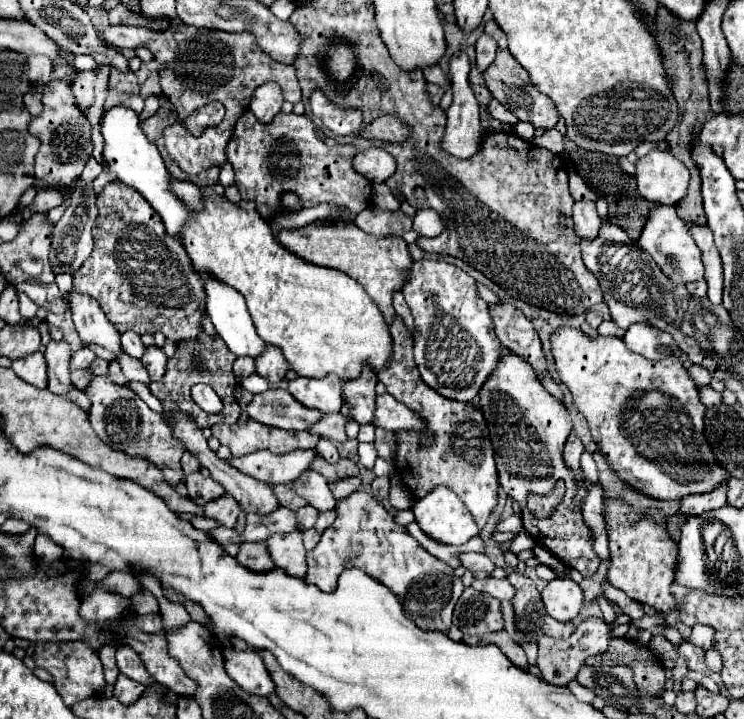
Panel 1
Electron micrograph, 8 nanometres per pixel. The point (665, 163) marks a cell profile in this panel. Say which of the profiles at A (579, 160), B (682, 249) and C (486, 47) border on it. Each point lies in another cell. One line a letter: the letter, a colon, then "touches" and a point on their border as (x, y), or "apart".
A: touches (641, 194)
B: touches (665, 205)
C: apart

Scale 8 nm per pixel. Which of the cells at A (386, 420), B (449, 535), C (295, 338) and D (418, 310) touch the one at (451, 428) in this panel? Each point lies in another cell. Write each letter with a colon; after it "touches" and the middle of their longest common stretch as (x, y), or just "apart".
A: touches (409, 408)
B: touches (459, 500)
C: touches (390, 351)
D: touches (425, 382)

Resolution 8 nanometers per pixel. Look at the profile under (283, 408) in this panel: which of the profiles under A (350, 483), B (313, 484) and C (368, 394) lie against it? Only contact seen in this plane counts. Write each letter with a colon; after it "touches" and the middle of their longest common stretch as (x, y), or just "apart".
A: apart
B: apart
C: apart

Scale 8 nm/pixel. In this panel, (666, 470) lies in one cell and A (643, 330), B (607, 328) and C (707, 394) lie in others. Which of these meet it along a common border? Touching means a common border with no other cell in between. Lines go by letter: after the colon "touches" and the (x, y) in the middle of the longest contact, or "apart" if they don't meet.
A: touches (644, 356)
B: touches (610, 336)
C: touches (700, 398)

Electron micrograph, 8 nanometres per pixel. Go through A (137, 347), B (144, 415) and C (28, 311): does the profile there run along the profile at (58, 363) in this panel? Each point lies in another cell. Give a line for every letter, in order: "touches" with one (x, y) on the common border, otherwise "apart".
A: apart
B: touches (89, 399)
C: apart

